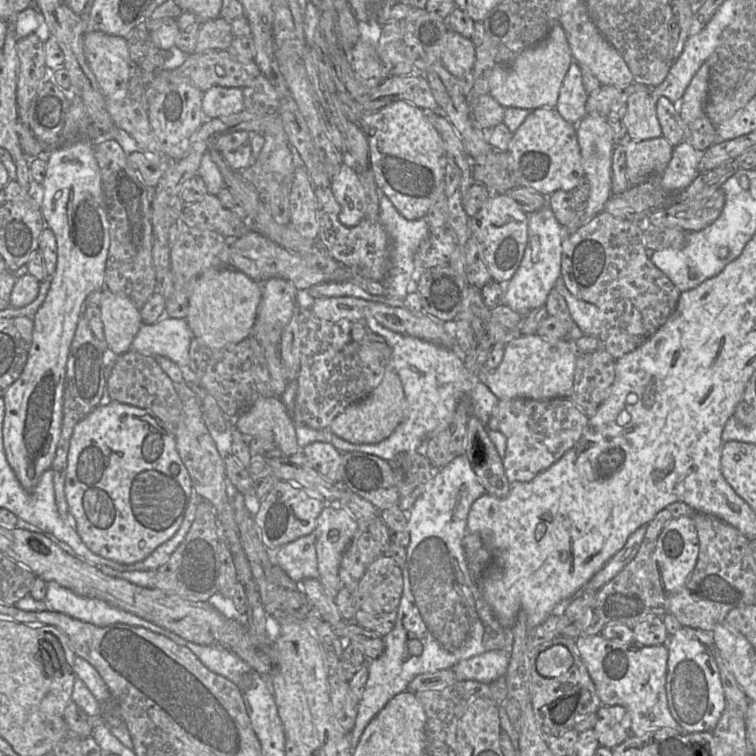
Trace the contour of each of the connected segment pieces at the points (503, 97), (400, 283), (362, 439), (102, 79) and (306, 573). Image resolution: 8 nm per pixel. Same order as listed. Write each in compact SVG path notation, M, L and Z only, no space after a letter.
M556 24L547 37L520 53L506 66L495 67L489 77L489 95L503 107L527 110L555 108L565 75L574 61L564 29Z
M380 195L379 215L380 222L390 238L390 269L384 280L387 287L387 295L385 297L404 301L408 294L407 287L411 281L417 250L429 236L430 228L426 216L418 220L407 220L385 195Z
M387 367L384 376L366 398L347 407L329 425L336 436L354 444L376 444L389 437L404 420L407 401L403 385L397 373Z
M87 30L84 33L84 53L103 96L111 100L124 99L135 66L126 39Z
M315 534L301 536L270 550L270 562L281 567L297 583L307 578L318 578Z

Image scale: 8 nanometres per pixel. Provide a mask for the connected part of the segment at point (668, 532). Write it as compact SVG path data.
M691 517L672 518L659 534L654 549L654 569L664 592L679 591L693 571L699 541Z

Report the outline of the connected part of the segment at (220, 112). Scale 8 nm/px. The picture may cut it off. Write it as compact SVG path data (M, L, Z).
M214 86L202 92L202 108L207 120L245 110L242 88Z

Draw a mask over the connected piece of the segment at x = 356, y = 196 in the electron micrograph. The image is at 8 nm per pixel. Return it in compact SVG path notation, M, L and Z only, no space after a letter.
M342 164L339 171L331 178L331 189L341 205L340 222L346 227L360 223L367 215L367 195L356 171Z

